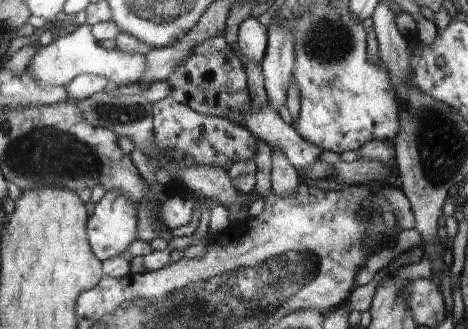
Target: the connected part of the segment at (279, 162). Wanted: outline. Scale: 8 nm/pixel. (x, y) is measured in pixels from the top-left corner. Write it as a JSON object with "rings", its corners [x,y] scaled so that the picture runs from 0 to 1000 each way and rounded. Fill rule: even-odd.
{"rings":[[[596,450],[581,453],[579,498],[581,587],[592,596],[632,590],[635,565],[641,559],[641,535]]]}

